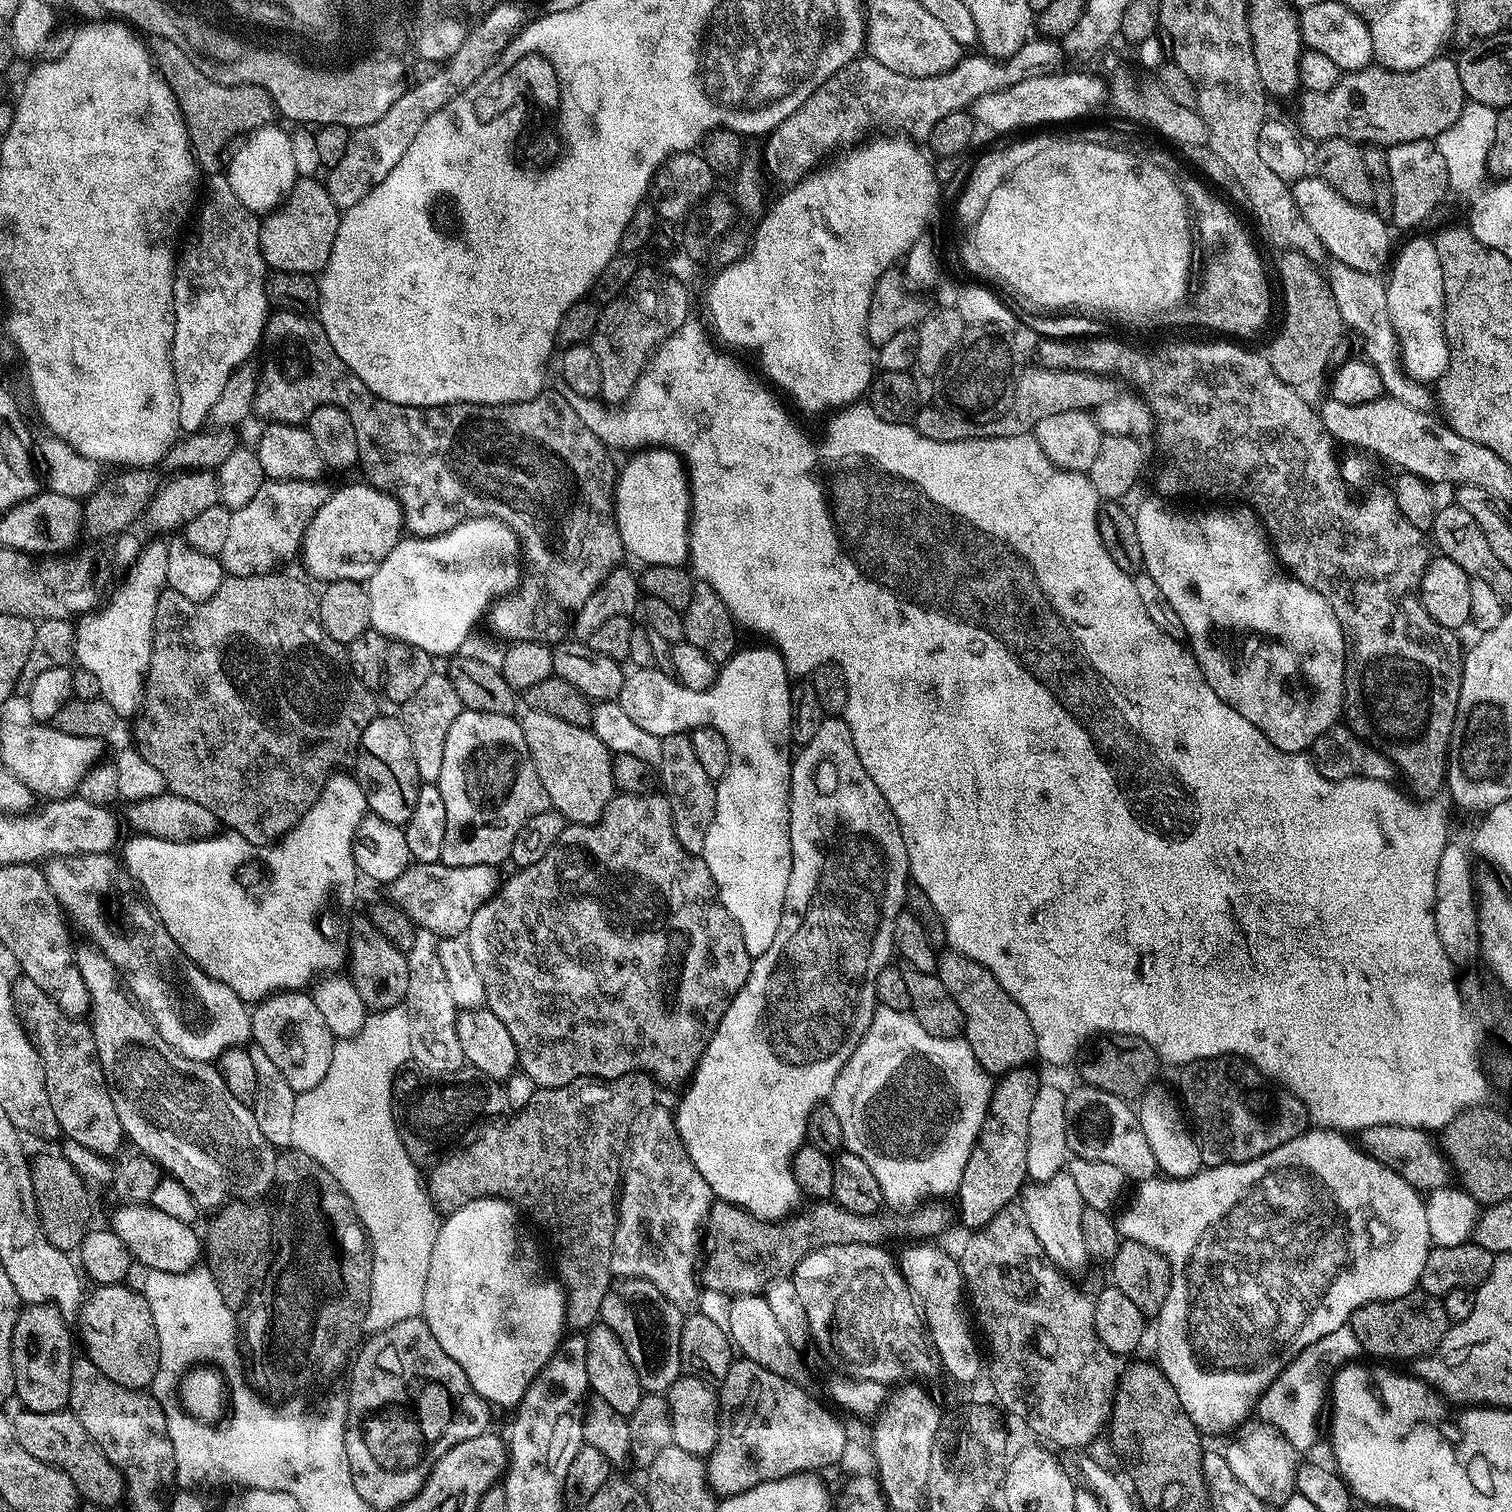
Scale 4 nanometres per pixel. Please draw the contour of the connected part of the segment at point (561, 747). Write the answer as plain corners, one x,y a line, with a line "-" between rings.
525,707
523,711
518,716
522,738
526,738
534,770
538,770
542,786
546,786
549,805
561,812
565,821
573,824
597,823
614,795
613,753
608,751
591,728
570,726
570,722
562,722
562,718
542,714
533,708

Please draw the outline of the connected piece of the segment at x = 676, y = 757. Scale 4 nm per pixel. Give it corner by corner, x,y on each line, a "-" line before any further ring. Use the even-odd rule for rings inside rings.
686,732
660,737
662,751
658,765
658,784
672,807
672,821
676,837
687,852
703,853
706,846
706,834
710,834
710,822
714,822
716,813
717,781
706,774
694,754
694,742

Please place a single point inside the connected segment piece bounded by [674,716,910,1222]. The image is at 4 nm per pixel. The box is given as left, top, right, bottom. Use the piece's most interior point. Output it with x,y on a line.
785,1036

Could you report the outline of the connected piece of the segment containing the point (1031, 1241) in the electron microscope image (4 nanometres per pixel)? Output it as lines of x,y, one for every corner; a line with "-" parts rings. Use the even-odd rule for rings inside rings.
1019,1203
1007,1204
1005,1208
998,1210
998,1214
994,1214
994,1218
990,1218
986,1227
973,1231
969,1236
972,1237
965,1242
964,1253
958,1256
958,1263
966,1281
967,1291
970,1293
970,1308
974,1313
975,1323
978,1328
978,1323
980,1323
980,1328
984,1331
985,1338
988,1339
988,1348
992,1351
992,1388
996,1391
997,1398
1000,1399
998,1401
999,1407
1005,1413
1013,1412
1018,1419
1024,1420
1025,1426
1034,1435
1041,1436
1041,1438
1036,1438
1055,1446
1057,1449
1086,1447
1103,1428
1105,1431
1106,1425
1109,1423
1112,1414
1112,1396
1116,1392
1116,1384
1120,1380
1122,1371
1121,1361
1110,1350
1106,1350
1106,1346
1102,1346
1102,1342
1094,1330
1093,1297
1087,1296
1084,1292
1079,1292
1076,1288
1071,1288
1066,1278
1068,1276
1045,1259
1040,1251
1038,1238
1034,1238
1034,1230
1030,1230
1030,1222
1026,1222
1026,1214

